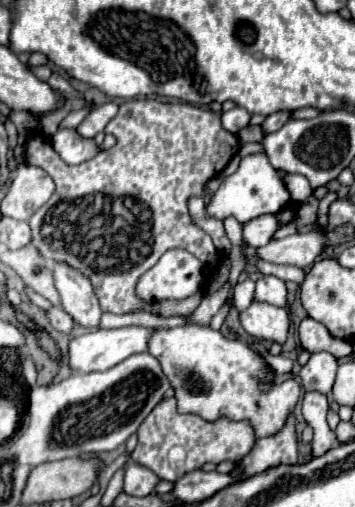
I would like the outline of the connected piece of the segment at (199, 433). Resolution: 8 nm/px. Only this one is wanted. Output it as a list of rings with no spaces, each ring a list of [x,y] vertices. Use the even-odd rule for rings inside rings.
[[[164,398],[158,402],[158,406],[146,416],[146,420],[138,428],[138,444],[132,452],[132,460],[136,464],[142,464],[150,468],[158,478],[162,480],[178,480],[186,472],[198,470],[204,462],[220,464],[224,460],[228,462],[240,462],[254,446],[256,436],[252,432],[252,424],[248,420],[228,420],[226,416],[220,416],[216,420],[204,420],[196,414],[180,414],[176,410],[176,398]],[[180,448],[186,452],[180,462],[174,462],[172,450]]]

